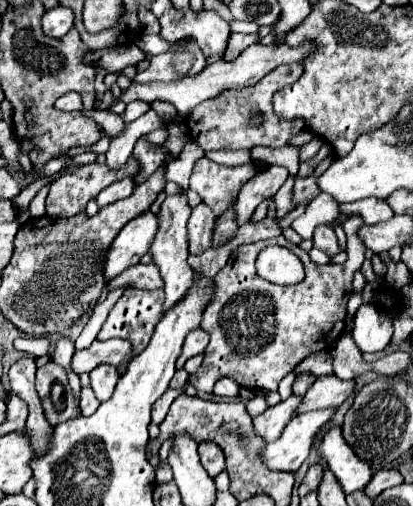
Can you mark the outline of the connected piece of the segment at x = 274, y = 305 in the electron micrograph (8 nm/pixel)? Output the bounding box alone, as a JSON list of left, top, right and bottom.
[188,215,366,393]

